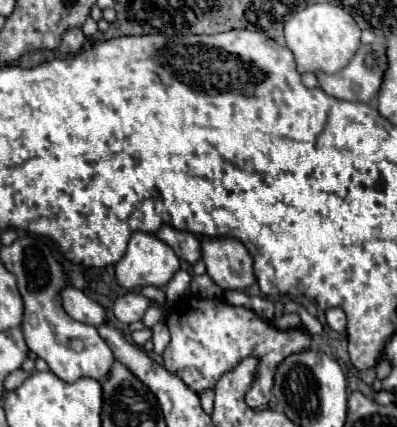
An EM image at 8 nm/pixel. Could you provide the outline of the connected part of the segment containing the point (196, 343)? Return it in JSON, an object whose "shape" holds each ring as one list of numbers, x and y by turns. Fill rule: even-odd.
{"shape":[[194,299,194,305,188,303,180,309,170,309,166,325,170,329,170,343,162,355,164,367,168,373,178,375,198,395,206,389,212,389,216,381,242,357,262,355,258,379,254,383,254,389,250,389,250,393,246,395,246,403,252,409,262,409,268,405,278,365,288,355,312,349,312,339,304,329,280,331,274,325,258,319,254,311,246,307,234,307,218,299]]}

